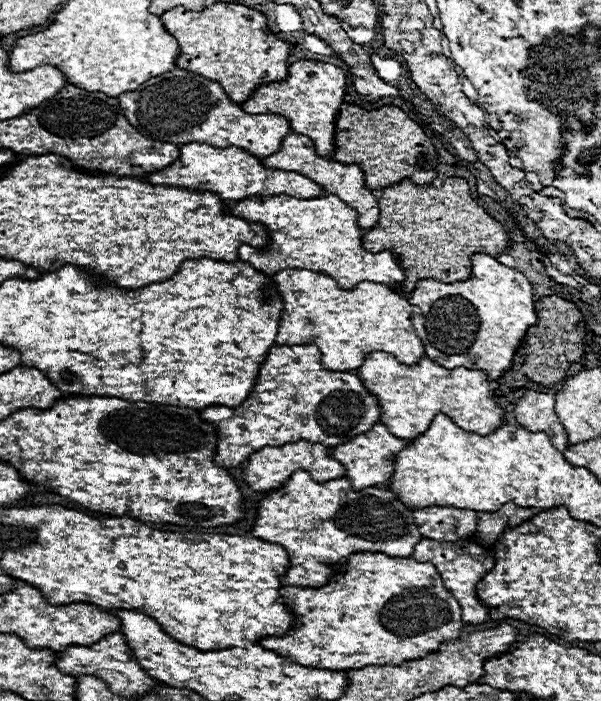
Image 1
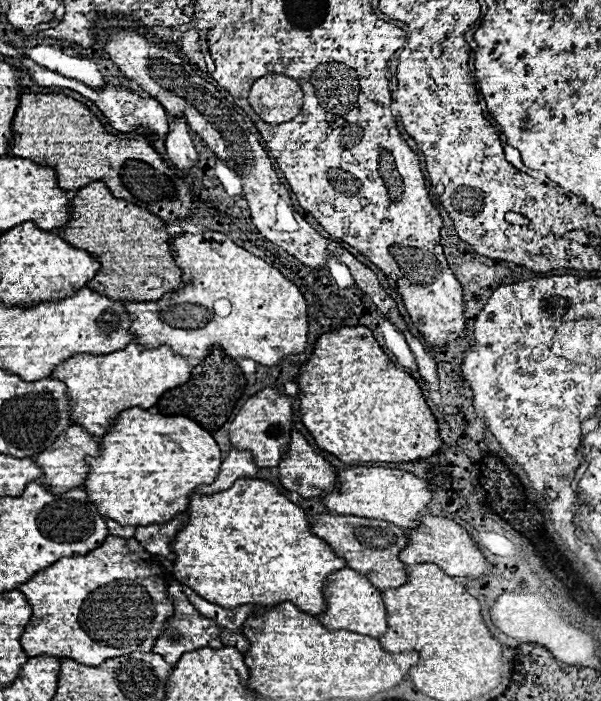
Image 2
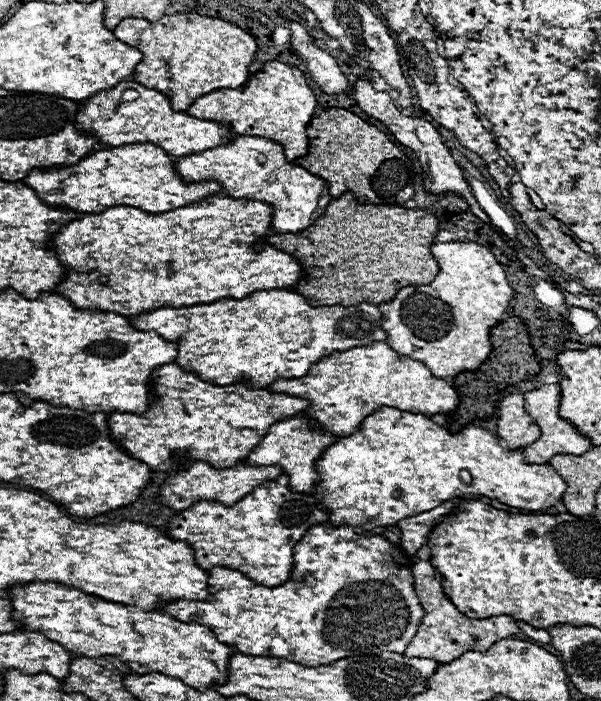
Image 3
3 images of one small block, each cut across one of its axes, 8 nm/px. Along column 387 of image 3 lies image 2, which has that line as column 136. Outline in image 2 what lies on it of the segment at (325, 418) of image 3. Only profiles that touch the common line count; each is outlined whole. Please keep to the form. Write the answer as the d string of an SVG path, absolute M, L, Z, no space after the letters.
M130 344L124 350L110 354L76 354L60 364L50 378L64 380L70 396L74 396L74 420L94 436L104 436L120 412L128 408L152 408L164 392L186 384L190 366L184 356L176 356L170 346L144 348Z

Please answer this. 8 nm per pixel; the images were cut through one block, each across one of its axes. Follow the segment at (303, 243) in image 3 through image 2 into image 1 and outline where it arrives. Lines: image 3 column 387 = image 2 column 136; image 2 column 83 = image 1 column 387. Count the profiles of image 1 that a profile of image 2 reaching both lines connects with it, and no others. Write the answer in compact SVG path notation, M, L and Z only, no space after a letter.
M448 178L440 188L430 184L418 186L412 180L402 180L382 190L378 200L380 222L364 232L362 246L368 252L392 250L400 266L406 272L404 292L414 288L418 280L436 278L440 282L462 282L472 274L472 256L476 252L488 252L498 256L508 250L510 238L504 226L494 220L478 202L470 196L470 186L464 178Z

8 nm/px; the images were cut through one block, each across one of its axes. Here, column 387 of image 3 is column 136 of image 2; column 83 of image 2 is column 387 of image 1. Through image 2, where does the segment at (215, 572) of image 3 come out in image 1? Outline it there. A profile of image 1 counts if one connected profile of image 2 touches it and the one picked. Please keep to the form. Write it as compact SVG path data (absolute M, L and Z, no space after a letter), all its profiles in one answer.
M356 552L348 560L348 572L320 588L292 588L280 590L284 604L298 616L296 630L284 636L268 636L258 644L290 658L296 664L320 670L356 670L364 666L402 664L402 660L418 660L434 652L442 642L460 638L464 628L462 608L444 588L438 570L430 562L416 562L414 558L390 558L382 552Z

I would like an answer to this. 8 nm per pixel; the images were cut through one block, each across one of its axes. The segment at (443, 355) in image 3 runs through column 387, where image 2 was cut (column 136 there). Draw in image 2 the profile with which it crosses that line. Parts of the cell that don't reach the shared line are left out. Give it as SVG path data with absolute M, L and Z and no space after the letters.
M220 232L204 234L178 234L170 242L172 256L184 270L184 280L192 278L174 294L166 294L158 302L124 302L132 318L132 332L136 334L136 344L146 344L146 348L158 348L158 344L170 344L174 352L186 358L204 358L218 344L230 356L252 358L262 366L276 366L288 354L302 354L306 348L308 334L308 304L298 290L298 286L284 278L284 274L268 266L262 258L250 254L248 250L234 244L228 236Z

